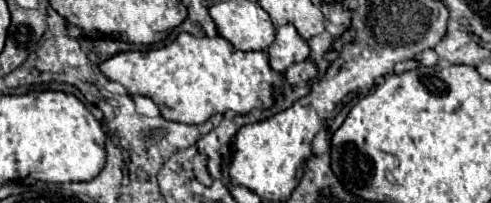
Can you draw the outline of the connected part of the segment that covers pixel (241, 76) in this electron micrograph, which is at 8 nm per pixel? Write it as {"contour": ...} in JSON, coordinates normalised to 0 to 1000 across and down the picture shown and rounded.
{"contour":[[[367,158],[354,207],[342,227],[295,251],[240,256],[228,286],[204,315],[204,345],[216,384],[244,404],[265,473],[297,473],[322,532],[338,591],[358,591],[375,611],[411,611],[432,562],[473,542],[477,562],[505,562],[513,532],[550,532],[558,443],[574,443],[574,365],[562,365],[546,325],[542,256],[493,256],[477,236],[452,177],[436,187],[403,187],[383,158]]]}

